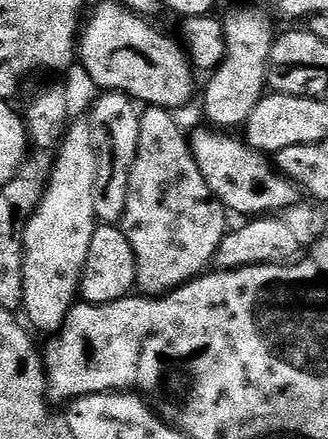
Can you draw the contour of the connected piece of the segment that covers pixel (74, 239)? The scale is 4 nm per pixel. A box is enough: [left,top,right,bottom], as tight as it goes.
[23,121,99,336]

